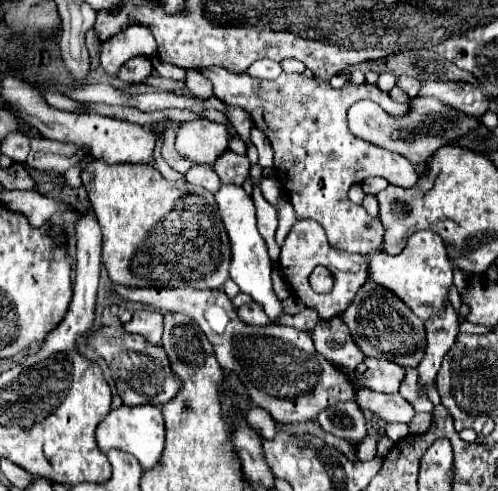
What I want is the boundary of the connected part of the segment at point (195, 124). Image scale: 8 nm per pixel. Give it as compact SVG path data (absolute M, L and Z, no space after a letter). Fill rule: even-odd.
M197 118L181 124L175 148L191 162L211 166L229 148L229 136L223 124Z

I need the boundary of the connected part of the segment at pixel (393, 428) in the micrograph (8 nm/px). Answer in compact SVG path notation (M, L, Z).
M387 424L385 434L387 434L389 438L401 440L401 438L405 438L405 436L409 434L409 430L407 430L407 424Z

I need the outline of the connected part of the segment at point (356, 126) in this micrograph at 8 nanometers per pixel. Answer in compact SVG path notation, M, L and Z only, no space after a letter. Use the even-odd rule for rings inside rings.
M417 96L415 100L411 100L411 108L407 112L407 116L403 118L393 118L389 116L385 110L379 108L379 104L371 102L371 100L361 100L355 102L349 108L349 130L375 146L399 152L403 158L409 158L409 162L413 162L413 168L417 170L419 178L427 176L427 164L431 154L435 154L441 146L449 144L453 138L461 138L461 134L469 134L469 130L473 130L473 126L481 126L481 120L477 116L469 116L469 114L461 114L459 110L455 112L453 108L445 106L443 102L439 102L439 98L429 98L429 96ZM435 124L443 126L441 132L431 134L431 126L435 128Z

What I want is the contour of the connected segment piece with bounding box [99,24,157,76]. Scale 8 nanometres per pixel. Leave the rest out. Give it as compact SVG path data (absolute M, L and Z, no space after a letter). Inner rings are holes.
M133 24L115 34L113 38L99 42L99 60L109 76L117 76L123 62L141 54L149 58L157 54L157 44L153 40L153 34L143 24Z

